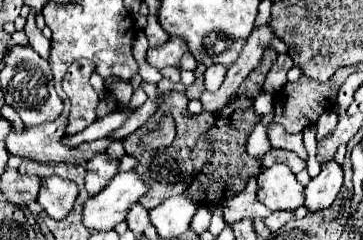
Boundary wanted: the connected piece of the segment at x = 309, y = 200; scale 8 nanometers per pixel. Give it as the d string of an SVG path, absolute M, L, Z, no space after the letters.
M328 161L322 165L320 173L306 185L304 205L310 211L326 209L336 199L340 187L342 187L342 167L336 161Z

